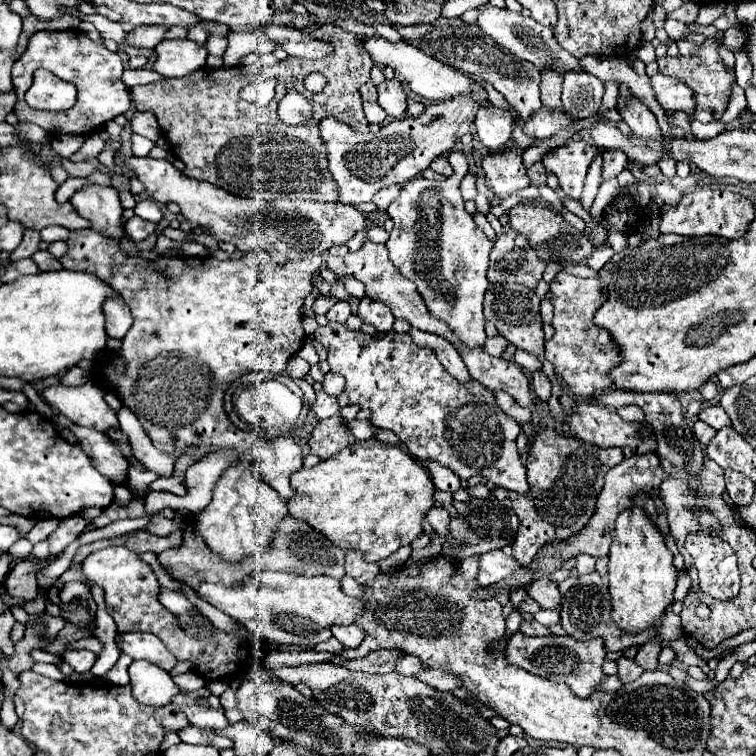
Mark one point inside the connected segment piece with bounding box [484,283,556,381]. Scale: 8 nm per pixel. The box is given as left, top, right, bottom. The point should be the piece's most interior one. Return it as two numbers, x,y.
515,311

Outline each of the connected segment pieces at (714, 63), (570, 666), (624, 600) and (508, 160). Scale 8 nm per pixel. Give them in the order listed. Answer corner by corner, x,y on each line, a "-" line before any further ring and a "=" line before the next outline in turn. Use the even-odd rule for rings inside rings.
708,39
706,43
702,43
698,47
698,51
690,57
662,57
658,59
660,65
660,73
664,75
674,75
678,79
682,79
692,91
694,91
694,99
696,99
696,109
694,113
688,115
690,121
700,121
700,123
710,123
710,121
718,121
722,117
722,113
726,111
726,105
730,101
732,95
732,85
736,81
734,71
728,71
726,65
722,63
720,55
718,55
718,41
716,39
=
514,633
508,639
506,645
506,659
532,675
540,675
544,679
556,681
556,683
566,683
574,695
586,699
594,691
598,691
600,683
604,681
606,673
602,671
602,665
606,661
606,649
604,649
604,639
594,637
588,641
576,641
574,637
568,635
546,635
546,637
528,637
522,633
=
640,507
634,509
626,509
618,515
616,519
616,527
612,531
612,545
610,545
610,597
612,597
612,617
616,621
616,625
622,625
624,631
642,631
642,629
650,629
654,625
654,619
658,619
664,609
672,603
672,593
676,587
676,567
674,567
674,557
670,553
670,549
666,547
666,539
662,535
662,531
652,523
652,519
648,517
648,513
=
510,143
510,149
506,149
506,153
498,153
498,157
494,157
494,153
488,153
482,159
482,169
494,195
512,195
530,185
530,177
522,165
522,153
524,147

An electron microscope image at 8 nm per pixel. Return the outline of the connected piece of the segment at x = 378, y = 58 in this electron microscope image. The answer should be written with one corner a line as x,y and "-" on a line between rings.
364,37
364,49
370,53
372,61
376,65
390,65
398,77
402,77
410,89
424,97
424,99
432,99
432,101
446,101
446,99
454,99
456,95
472,95
472,77
464,75
462,71
436,61
434,57
428,57
426,53
422,53
420,49
406,45
402,41
398,43
390,43
382,37

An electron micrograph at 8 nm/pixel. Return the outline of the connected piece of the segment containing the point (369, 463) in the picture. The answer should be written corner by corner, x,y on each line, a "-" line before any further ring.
378,439
356,441
342,449
334,457
320,461
314,467
302,467
290,479
294,485
294,497
288,501
290,515
314,525
320,533
330,537
334,545
342,549
358,549
366,561
382,561
402,545
410,545
424,533
424,521
434,507
434,483
428,469
398,445
388,445

